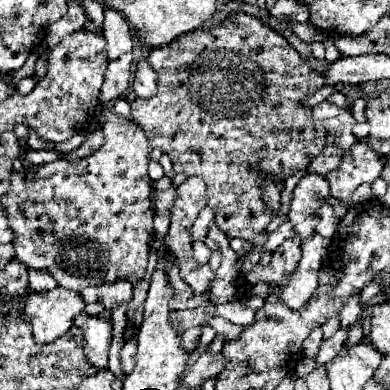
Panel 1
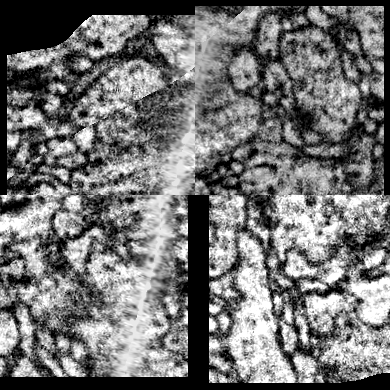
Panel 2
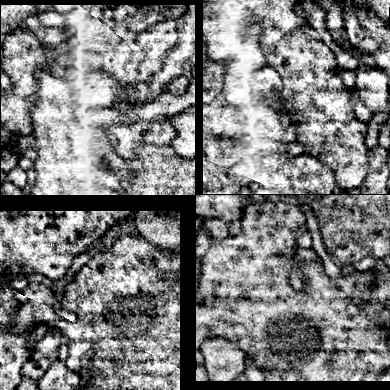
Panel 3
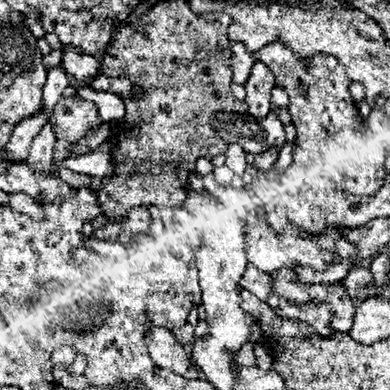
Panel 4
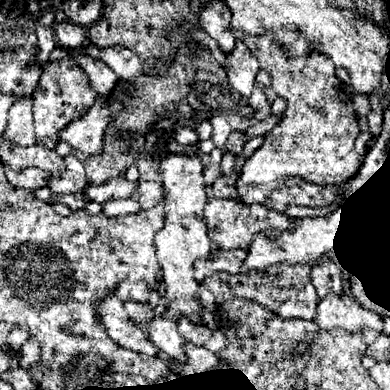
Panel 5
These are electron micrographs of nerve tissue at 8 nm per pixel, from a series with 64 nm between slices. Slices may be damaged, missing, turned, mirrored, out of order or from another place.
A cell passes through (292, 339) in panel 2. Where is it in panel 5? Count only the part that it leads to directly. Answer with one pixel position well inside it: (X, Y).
(196, 334)

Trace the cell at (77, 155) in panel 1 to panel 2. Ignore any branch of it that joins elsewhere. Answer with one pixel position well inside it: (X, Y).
(291, 134)

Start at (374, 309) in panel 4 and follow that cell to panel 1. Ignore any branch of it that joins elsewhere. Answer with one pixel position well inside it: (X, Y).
(49, 313)

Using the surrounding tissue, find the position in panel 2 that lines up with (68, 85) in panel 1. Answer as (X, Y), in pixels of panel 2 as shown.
(319, 79)

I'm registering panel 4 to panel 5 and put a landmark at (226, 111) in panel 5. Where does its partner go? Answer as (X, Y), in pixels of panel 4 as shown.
(242, 137)

